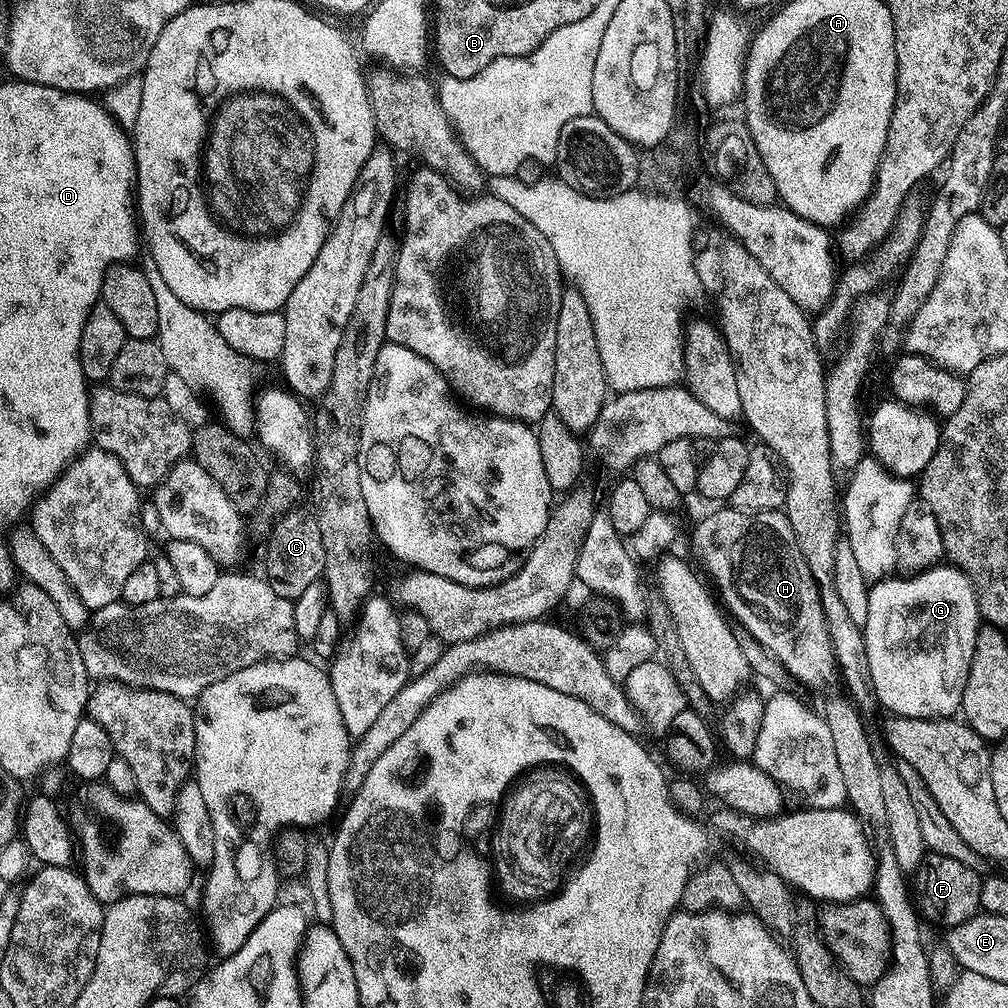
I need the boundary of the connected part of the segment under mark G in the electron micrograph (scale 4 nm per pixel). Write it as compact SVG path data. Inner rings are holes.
M937 566L928 568L925 572L905 575L904 580L897 578L885 578L875 581L868 590L868 613L866 622L862 625L864 630L864 641L866 642L866 654L870 658L870 678L876 691L876 702L881 709L889 708L887 711L894 716L909 716L910 718L926 718L935 720L937 718L952 718L960 712L960 699L966 686L966 678L970 674L970 662L974 658L974 642L978 638L978 630L982 627L980 607L976 601L974 586L966 578L966 574L959 568L951 566Z

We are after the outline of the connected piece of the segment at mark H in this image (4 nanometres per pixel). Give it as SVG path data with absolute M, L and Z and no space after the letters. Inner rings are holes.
M720 506L717 512L712 512L709 516L704 516L700 520L700 525L696 528L696 548L700 551L700 556L704 559L704 564L708 567L710 575L716 579L716 584L724 592L729 592L732 596L737 596L740 600L745 600L752 608L757 608L760 612L765 612L774 623L780 624L780 628L755 628L751 629L753 638L759 644L763 644L773 657L776 656L784 663L785 668L793 672L798 679L804 684L816 684L819 680L824 680L828 676L828 671L833 671L834 661L832 659L832 643L830 642L830 634L826 630L826 622L824 621L824 611L822 610L822 602L820 601L820 586L816 583L814 577L810 574L810 566L806 562L806 558L802 558L802 550L798 546L798 542L794 538L794 530L790 526L788 517L783 511L774 512L739 512L738 509L731 506Z

